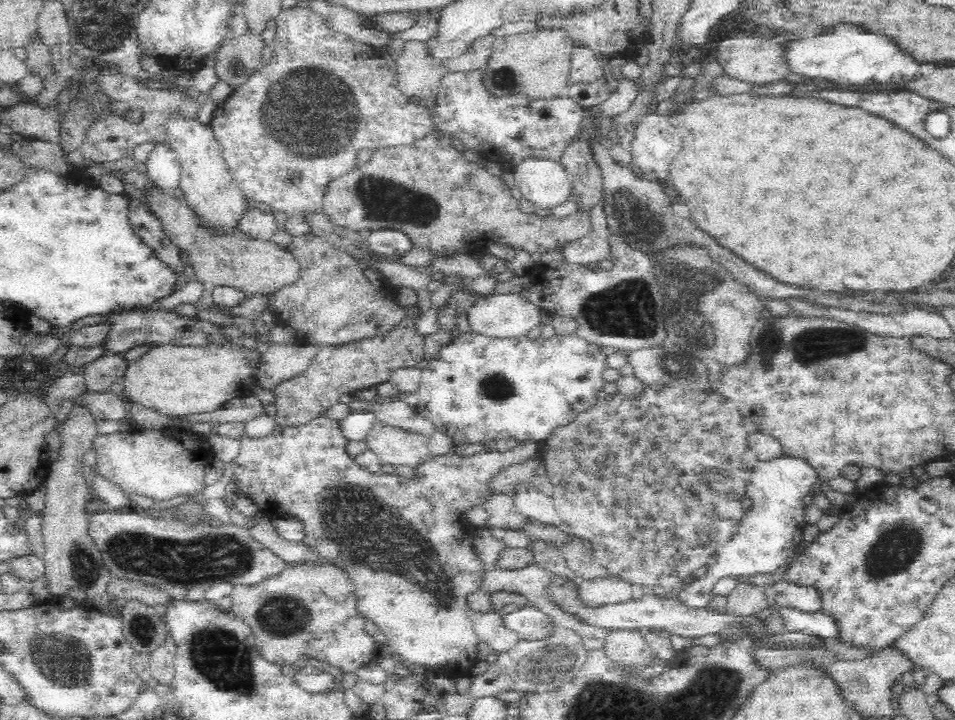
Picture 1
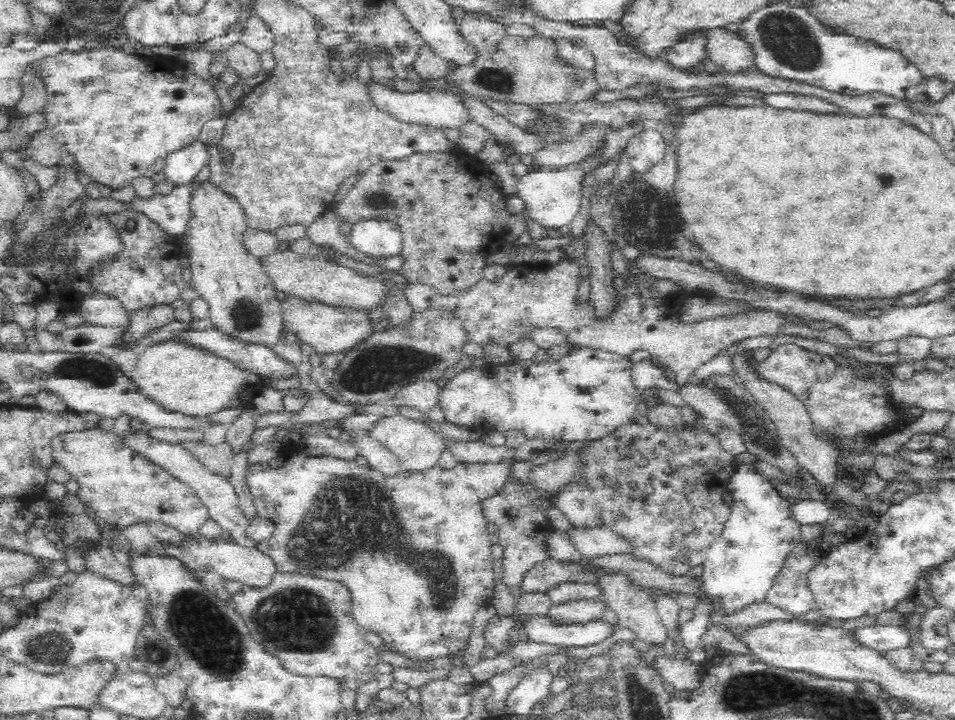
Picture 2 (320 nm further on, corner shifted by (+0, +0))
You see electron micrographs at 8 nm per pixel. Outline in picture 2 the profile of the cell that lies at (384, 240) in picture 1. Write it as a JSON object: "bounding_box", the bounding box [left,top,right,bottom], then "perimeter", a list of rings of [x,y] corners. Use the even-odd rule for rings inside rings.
{"bounding_box":[348,218,404,259],"perimeter":[[[379,218],[354,225],[348,242],[355,250],[372,258],[386,259],[404,253],[400,229]]]}

